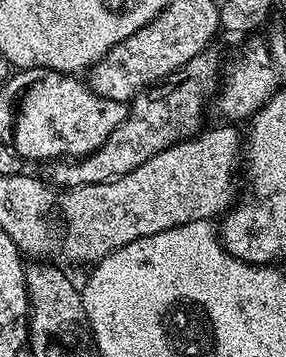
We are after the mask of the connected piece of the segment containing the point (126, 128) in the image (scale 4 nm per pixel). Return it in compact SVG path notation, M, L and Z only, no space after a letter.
M208 50L197 54L197 58L174 76L139 93L130 101L125 122L105 138L96 152L82 158L63 158L50 165L50 183L64 184L62 187L67 190L80 188L82 184L104 184L106 180L129 174L141 166L141 162L153 158L153 154L199 135L204 127L203 111L209 108L209 101L216 95L221 80L221 60L219 64L213 53Z

